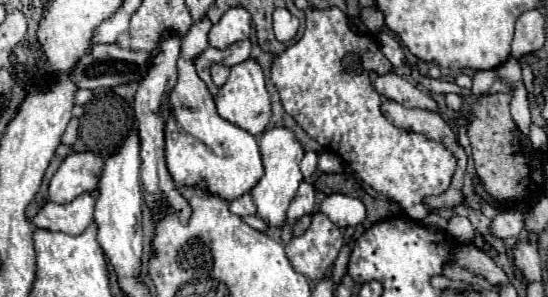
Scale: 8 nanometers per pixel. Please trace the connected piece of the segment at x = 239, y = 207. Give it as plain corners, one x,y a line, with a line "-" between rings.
244,194
244,196
236,198
234,202
230,202
230,212
236,214
236,216
240,216
240,218
246,218
246,216
256,214
256,204
252,202
250,194

